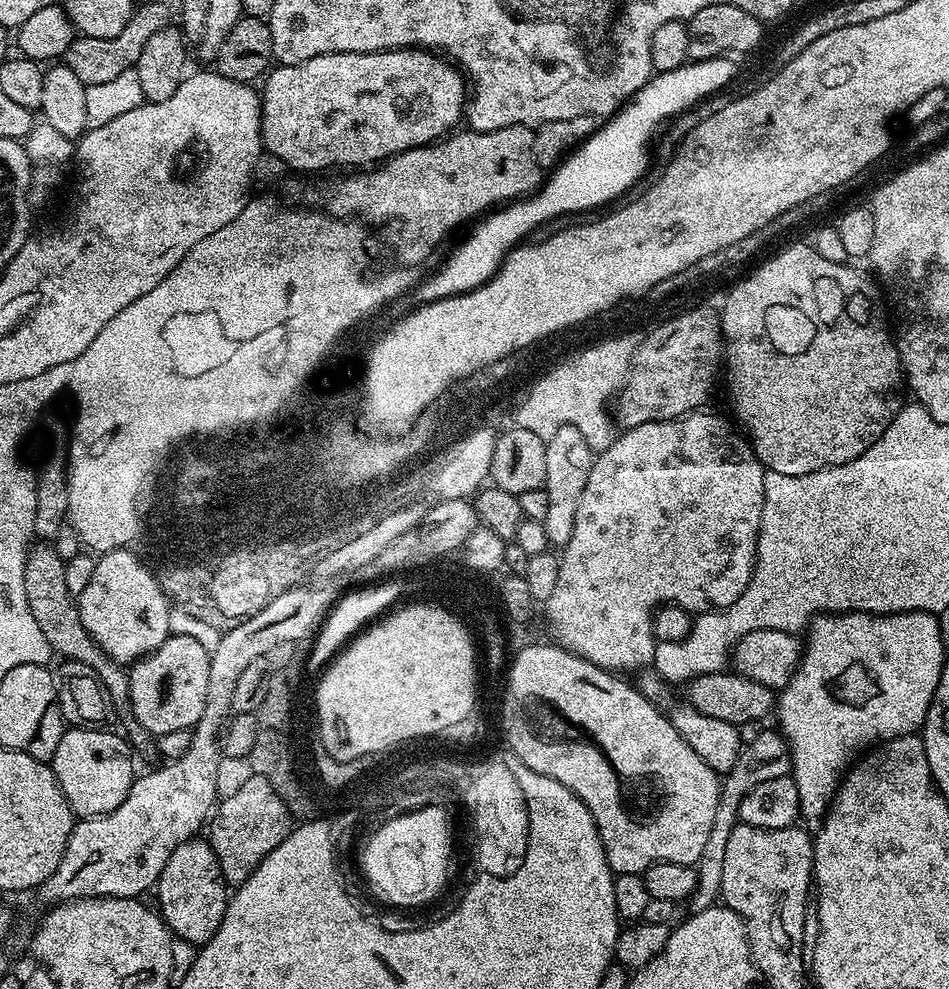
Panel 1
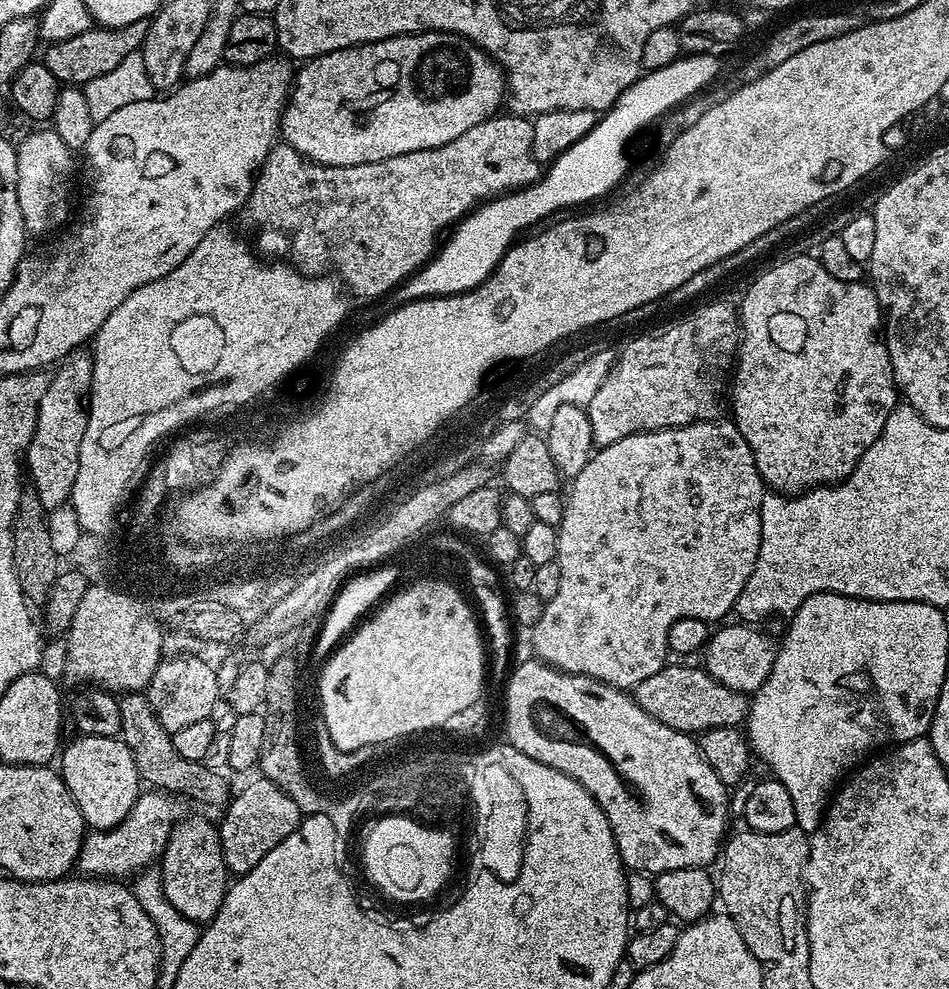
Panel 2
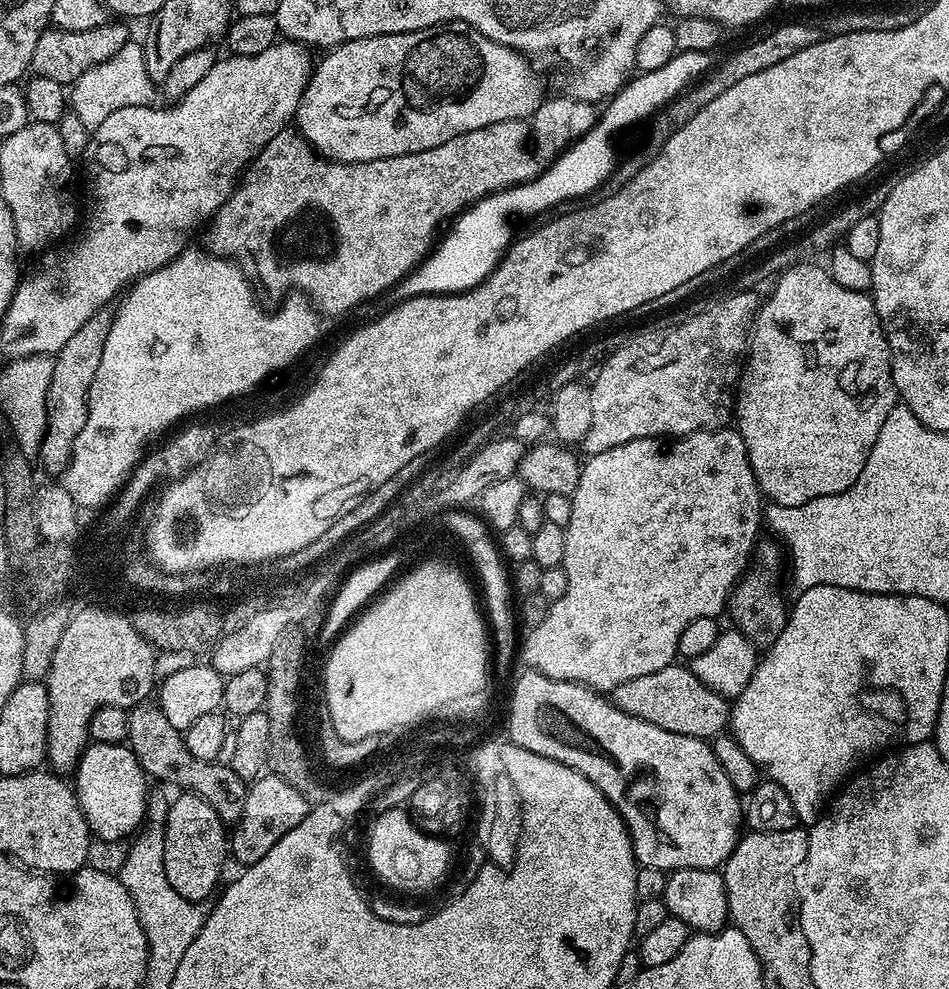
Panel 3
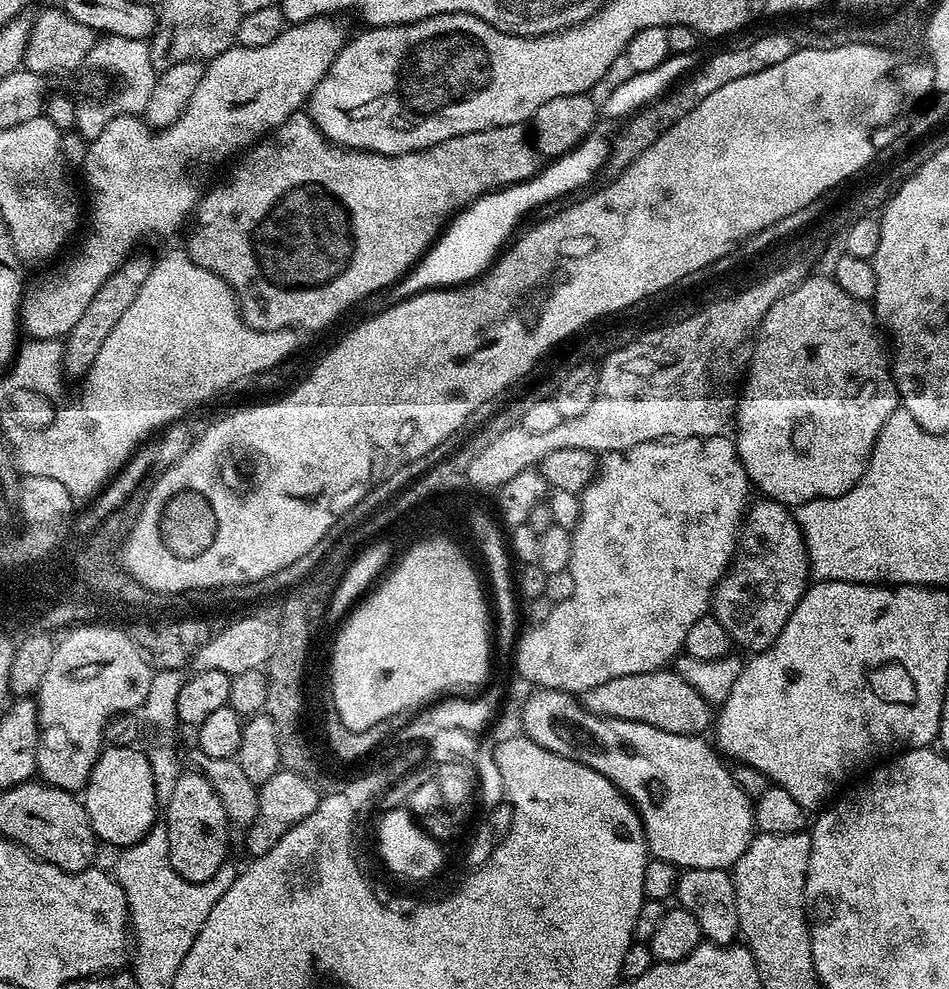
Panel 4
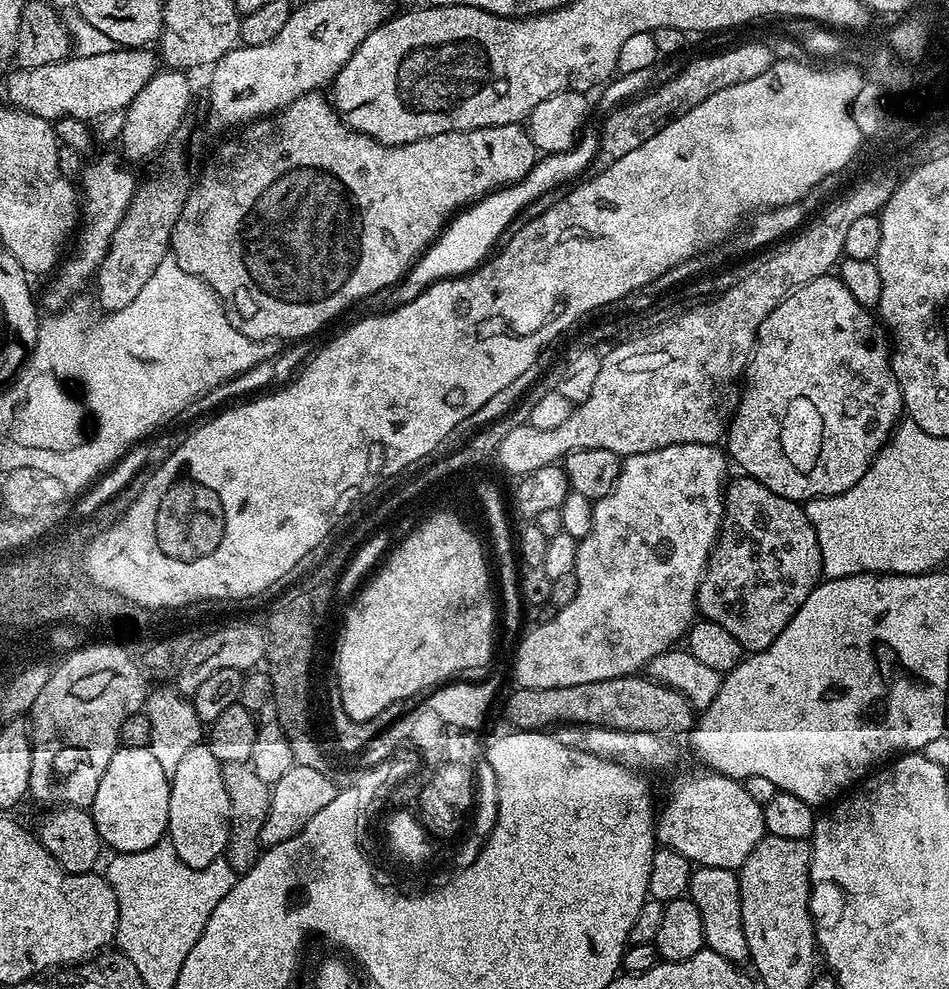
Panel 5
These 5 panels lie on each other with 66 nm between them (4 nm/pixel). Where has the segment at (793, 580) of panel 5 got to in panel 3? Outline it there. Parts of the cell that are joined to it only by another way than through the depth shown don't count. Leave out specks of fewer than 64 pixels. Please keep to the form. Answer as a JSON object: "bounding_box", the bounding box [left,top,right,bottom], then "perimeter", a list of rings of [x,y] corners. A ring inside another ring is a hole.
{"bounding_box":[726,543,790,650],"perimeter":[[[757,543],[754,563],[732,589],[726,609],[727,615],[732,615],[732,620],[736,623],[733,624],[735,631],[744,635],[757,650],[766,650],[774,646],[774,642],[778,642],[778,634],[782,634],[790,611],[789,605],[784,605],[784,600],[776,589],[776,571],[780,568],[780,552],[782,553],[781,545],[776,544]]]}

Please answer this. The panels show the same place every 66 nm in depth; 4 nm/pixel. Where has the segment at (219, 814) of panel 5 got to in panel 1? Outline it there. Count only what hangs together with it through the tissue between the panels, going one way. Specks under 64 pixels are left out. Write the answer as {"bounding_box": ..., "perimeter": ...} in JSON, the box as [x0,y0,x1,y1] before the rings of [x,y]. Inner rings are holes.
{"bounding_box":[154,838,230,946],"perimeter":[[[193,838],[182,842],[182,846],[178,846],[178,850],[174,850],[174,854],[170,854],[154,889],[154,895],[160,899],[158,911],[164,917],[165,924],[179,939],[195,946],[203,946],[210,938],[214,938],[214,934],[226,914],[230,899],[230,888],[224,883],[224,875],[218,866],[218,858],[214,854],[212,845],[207,839],[200,839]]]}

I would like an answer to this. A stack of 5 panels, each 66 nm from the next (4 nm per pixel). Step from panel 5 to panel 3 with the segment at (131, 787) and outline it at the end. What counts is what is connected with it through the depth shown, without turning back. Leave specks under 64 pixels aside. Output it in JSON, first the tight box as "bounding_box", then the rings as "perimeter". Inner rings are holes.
{"bounding_box":[74,743,150,841],"perimeter":[[[89,743],[74,769],[75,776],[74,787],[80,809],[97,841],[124,840],[129,835],[128,840],[145,823],[150,780],[130,747]]]}

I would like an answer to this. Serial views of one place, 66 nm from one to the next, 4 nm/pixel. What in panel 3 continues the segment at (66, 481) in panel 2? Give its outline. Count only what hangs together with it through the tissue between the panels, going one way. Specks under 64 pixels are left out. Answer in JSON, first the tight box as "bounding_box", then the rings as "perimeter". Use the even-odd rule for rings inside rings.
{"bounding_box":[38,307,114,473],"perimeter":[[[111,307],[100,309],[70,337],[70,342],[62,346],[54,354],[53,374],[47,396],[48,427],[45,430],[44,441],[40,446],[38,460],[50,471],[59,473],[72,460],[72,443],[86,426],[88,417],[88,392],[92,389],[94,374],[98,374],[98,365],[102,362],[102,350],[106,346],[106,334],[110,334],[110,326],[114,312]]]}

